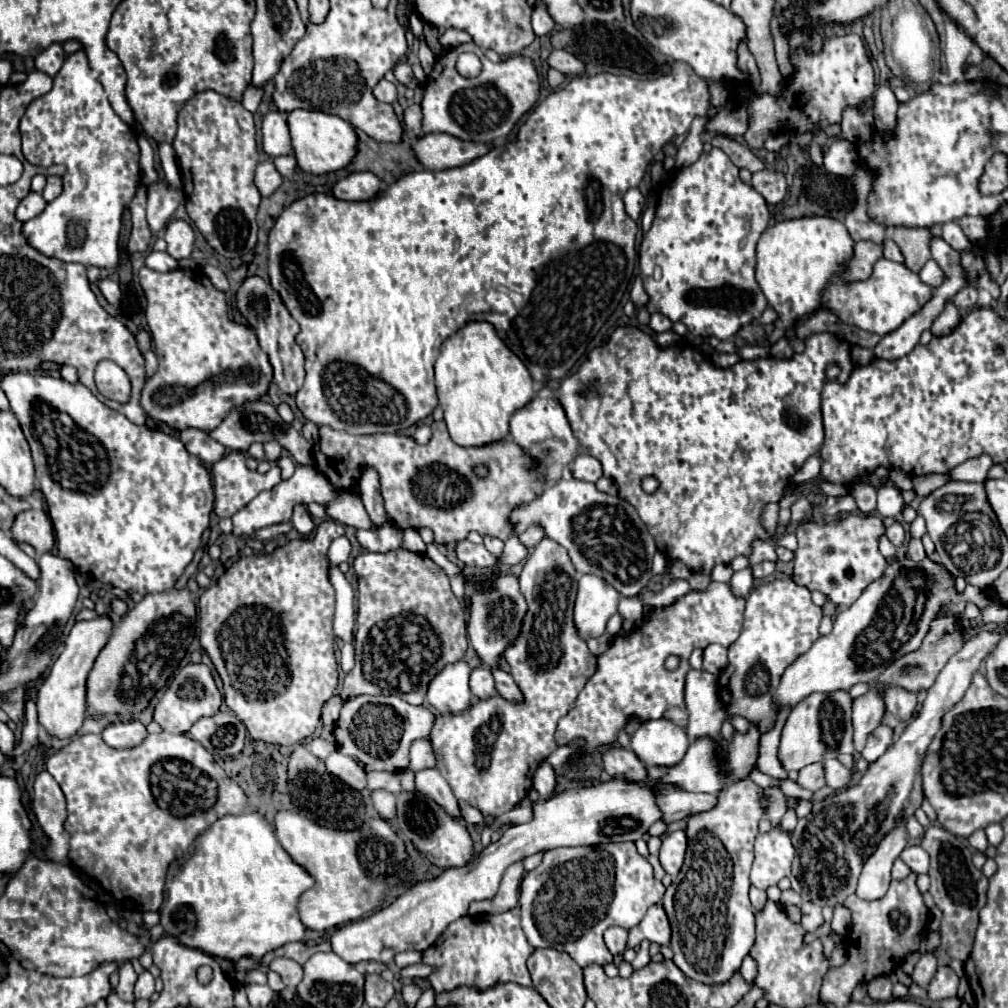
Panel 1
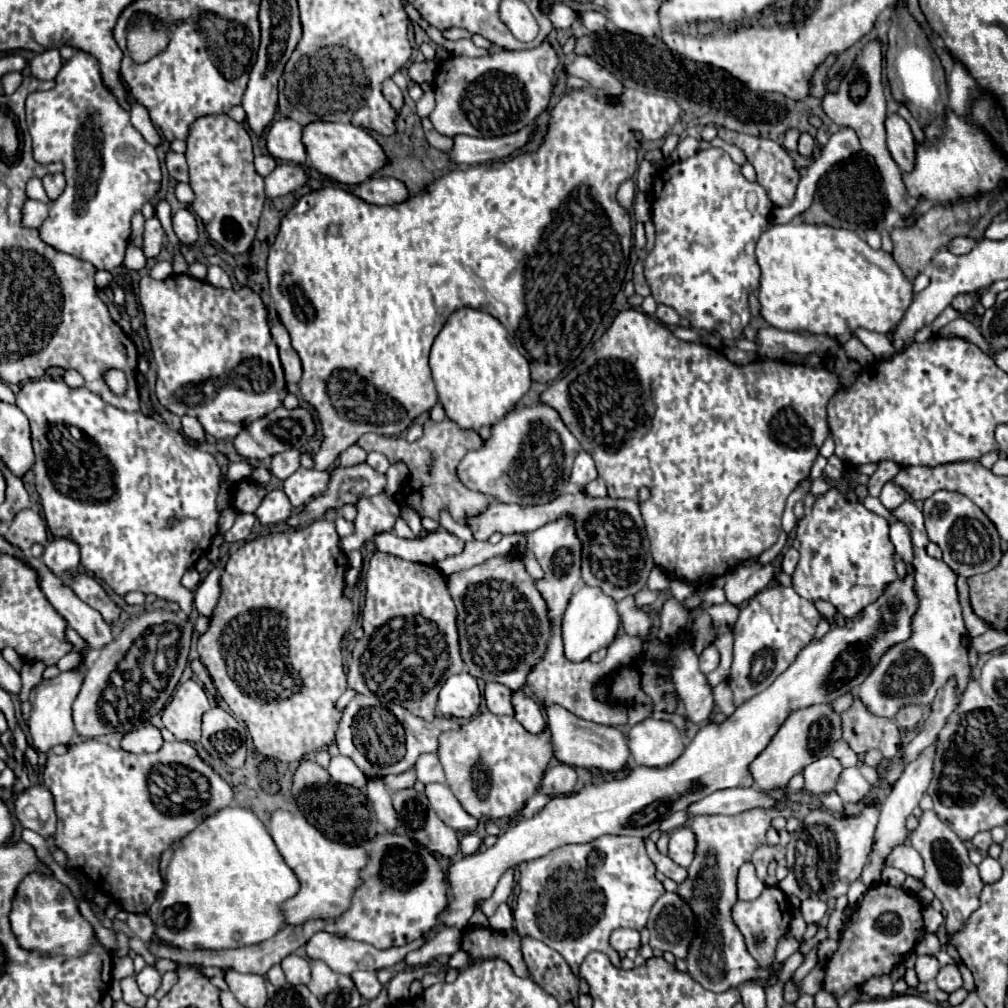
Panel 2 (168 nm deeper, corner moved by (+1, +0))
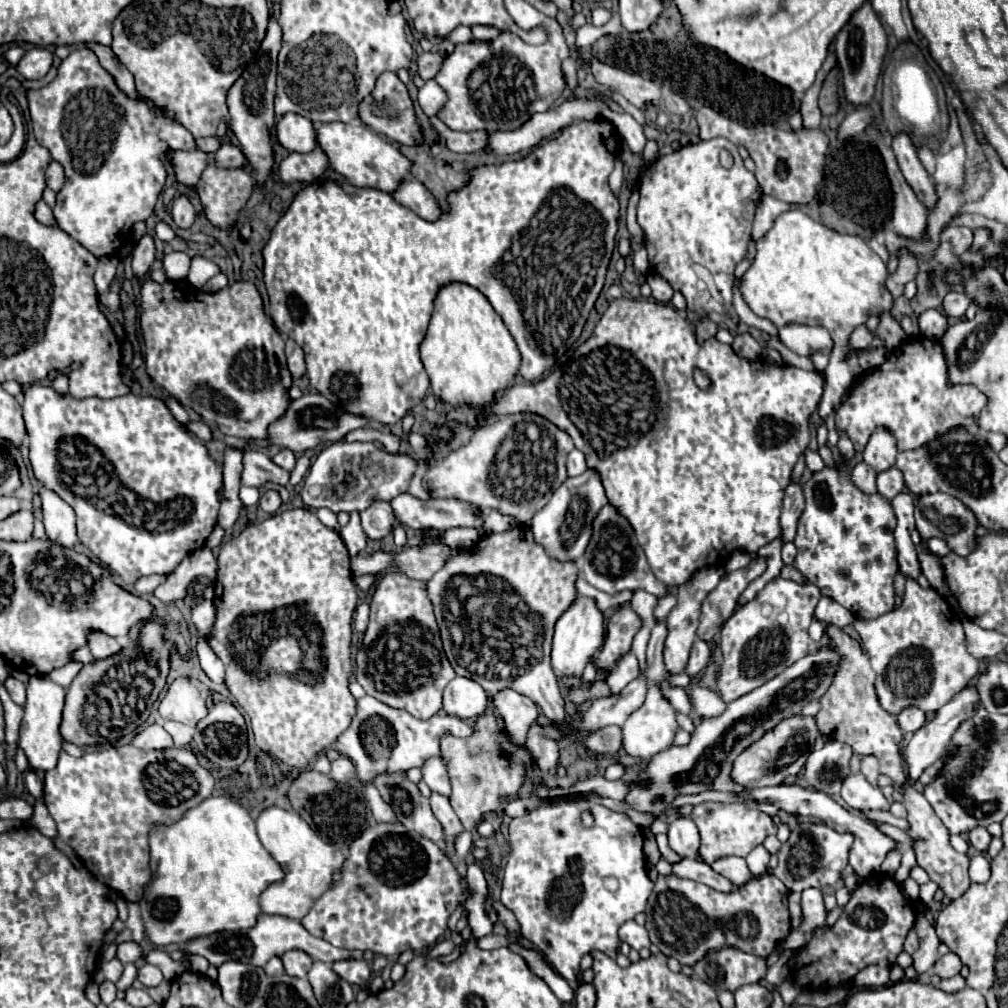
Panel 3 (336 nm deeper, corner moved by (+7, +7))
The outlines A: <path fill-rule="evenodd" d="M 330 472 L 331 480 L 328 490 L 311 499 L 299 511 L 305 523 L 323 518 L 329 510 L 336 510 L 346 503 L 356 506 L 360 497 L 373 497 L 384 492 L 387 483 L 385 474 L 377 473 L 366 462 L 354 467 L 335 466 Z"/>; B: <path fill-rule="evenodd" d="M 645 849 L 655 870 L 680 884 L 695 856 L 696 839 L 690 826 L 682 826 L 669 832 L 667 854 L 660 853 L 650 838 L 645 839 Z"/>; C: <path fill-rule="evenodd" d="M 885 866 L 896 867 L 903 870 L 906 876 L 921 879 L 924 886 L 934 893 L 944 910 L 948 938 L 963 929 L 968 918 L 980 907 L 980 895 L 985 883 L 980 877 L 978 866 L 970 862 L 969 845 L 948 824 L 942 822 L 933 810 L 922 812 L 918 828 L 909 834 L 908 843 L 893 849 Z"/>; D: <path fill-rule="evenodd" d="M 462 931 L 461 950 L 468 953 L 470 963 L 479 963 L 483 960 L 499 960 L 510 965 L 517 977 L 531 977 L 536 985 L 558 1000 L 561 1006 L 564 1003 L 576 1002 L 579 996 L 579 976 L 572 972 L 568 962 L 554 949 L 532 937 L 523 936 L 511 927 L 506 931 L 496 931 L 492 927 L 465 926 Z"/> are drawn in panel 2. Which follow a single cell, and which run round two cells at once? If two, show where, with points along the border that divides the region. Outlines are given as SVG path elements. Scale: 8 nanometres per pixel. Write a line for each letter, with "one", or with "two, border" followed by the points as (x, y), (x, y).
A: one
B: two, border (666, 856), (669, 856), (677, 864), (686, 868)
C: two, border (908, 843), (922, 859), (924, 867), (922, 879)
D: two, border (523, 936), (520, 948), (529, 975)

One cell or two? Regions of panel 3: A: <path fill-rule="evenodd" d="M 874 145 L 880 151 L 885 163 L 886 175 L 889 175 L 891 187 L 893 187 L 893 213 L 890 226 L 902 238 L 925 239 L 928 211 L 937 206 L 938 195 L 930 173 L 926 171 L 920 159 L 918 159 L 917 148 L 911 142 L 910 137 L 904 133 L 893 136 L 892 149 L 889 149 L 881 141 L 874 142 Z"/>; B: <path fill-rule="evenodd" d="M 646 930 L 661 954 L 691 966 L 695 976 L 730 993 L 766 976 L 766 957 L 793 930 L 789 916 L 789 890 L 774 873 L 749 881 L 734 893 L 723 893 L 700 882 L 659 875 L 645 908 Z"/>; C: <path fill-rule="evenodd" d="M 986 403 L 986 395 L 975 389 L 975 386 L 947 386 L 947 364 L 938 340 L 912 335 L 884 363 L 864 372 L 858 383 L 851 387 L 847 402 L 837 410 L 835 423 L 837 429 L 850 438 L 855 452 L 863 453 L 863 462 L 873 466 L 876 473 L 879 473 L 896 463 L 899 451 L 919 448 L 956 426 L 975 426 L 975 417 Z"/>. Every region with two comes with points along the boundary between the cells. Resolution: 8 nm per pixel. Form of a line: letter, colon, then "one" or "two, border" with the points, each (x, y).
A: two, border (891, 149), (903, 178), (927, 211)
B: two, border (764, 959), (761, 956), (741, 949), (725, 947), (708, 953), (692, 966)
C: two, border (898, 451), (893, 433), (884, 426), (879, 426), (867, 439), (862, 450), (863, 452)

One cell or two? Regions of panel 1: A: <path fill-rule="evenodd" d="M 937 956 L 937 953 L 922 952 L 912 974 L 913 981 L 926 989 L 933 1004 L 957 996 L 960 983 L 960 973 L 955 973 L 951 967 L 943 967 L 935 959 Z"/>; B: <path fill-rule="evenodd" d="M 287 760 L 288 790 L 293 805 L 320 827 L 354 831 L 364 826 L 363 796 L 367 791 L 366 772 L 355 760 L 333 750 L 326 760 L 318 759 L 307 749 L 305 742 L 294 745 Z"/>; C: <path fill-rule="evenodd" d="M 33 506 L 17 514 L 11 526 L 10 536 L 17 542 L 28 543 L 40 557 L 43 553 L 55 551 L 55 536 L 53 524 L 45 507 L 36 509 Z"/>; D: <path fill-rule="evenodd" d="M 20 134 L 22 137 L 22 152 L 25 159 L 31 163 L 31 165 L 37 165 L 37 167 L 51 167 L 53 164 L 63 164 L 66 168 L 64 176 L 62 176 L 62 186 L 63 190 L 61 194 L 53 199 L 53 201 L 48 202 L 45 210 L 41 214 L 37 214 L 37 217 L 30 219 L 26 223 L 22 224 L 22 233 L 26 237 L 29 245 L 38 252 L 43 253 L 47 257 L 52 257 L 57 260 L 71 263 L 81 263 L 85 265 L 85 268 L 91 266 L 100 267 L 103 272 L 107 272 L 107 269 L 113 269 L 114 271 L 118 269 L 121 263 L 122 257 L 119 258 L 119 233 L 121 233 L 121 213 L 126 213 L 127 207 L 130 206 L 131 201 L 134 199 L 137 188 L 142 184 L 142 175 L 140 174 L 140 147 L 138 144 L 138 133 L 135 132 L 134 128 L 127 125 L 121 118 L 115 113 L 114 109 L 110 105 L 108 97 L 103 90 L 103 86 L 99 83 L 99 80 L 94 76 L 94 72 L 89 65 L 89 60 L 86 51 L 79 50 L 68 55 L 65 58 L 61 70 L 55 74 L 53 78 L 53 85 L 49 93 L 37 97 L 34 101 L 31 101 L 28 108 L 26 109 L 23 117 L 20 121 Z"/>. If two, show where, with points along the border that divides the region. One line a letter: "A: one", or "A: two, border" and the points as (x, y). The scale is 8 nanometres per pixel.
A: two, border (939, 963), (933, 976), (926, 988)
B: two, border (324, 760), (326, 770), (330, 774), (362, 792)
C: one
D: one

